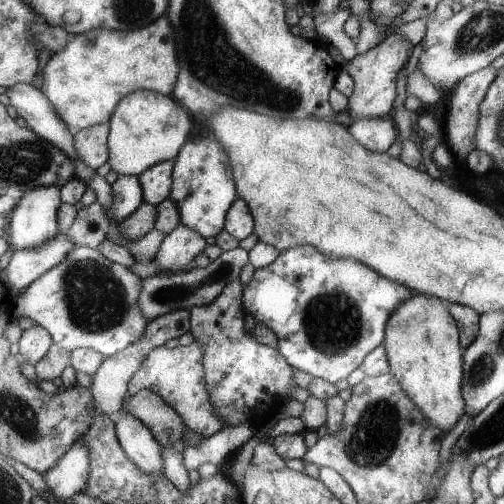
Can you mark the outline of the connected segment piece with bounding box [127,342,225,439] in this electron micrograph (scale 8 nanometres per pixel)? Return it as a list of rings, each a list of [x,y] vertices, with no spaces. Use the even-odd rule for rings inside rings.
[[[193,342],[190,345],[178,345],[168,349],[164,345],[155,348],[142,361],[127,386],[128,396],[139,390],[148,389],[159,394],[169,404],[190,431],[201,434],[205,439],[216,434],[224,422],[215,412],[213,402],[210,402],[209,392],[205,383],[205,366],[201,346]]]

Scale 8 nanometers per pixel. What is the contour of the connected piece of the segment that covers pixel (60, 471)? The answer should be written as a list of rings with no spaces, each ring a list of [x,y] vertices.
[[[78,437],[57,466],[46,471],[43,476],[58,499],[67,499],[85,492],[89,486],[90,467],[89,446],[82,437]]]

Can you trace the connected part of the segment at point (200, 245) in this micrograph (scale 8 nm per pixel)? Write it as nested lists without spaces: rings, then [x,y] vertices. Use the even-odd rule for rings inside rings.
[[[178,225],[164,237],[156,253],[154,262],[161,270],[156,275],[172,276],[194,266],[194,258],[206,247],[204,237],[191,231],[187,226]]]

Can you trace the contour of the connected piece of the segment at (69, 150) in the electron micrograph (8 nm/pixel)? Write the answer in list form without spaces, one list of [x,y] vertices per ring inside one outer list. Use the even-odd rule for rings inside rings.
[[[18,83],[11,86],[6,95],[19,116],[24,118],[27,127],[39,137],[57,146],[72,160],[78,157],[73,136],[68,131],[69,125],[58,116],[50,104],[49,97],[34,85]]]

